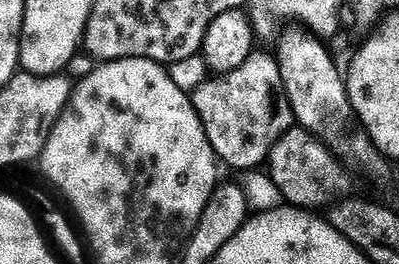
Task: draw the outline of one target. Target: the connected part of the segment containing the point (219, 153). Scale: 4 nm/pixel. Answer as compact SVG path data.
M260 50L253 51L236 70L208 79L196 87L191 97L216 159L238 172L258 169L266 161L272 146L295 124L278 61Z

